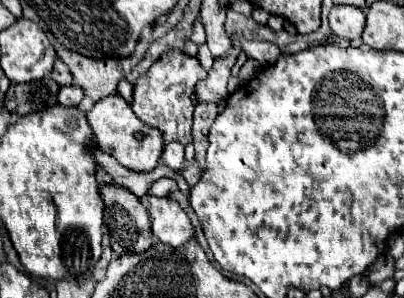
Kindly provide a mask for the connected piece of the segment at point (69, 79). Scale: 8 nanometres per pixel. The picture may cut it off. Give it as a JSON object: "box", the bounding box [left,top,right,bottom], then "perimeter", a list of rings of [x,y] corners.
{"box":[51,59,73,85],"perimeter":[[[61,59],[55,61],[55,69],[53,69],[53,73],[51,73],[51,79],[57,81],[59,85],[71,85],[71,83],[73,83],[73,75],[69,73],[67,65],[65,65]]]}

